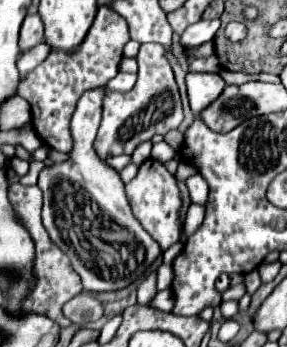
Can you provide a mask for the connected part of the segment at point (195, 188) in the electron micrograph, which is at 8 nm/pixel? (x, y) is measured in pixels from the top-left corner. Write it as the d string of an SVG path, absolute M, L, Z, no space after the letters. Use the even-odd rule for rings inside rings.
M194 174L186 180L188 184L188 190L190 190L190 196L192 196L192 202L196 204L206 204L206 198L208 198L208 184L206 180L202 178L202 174Z

